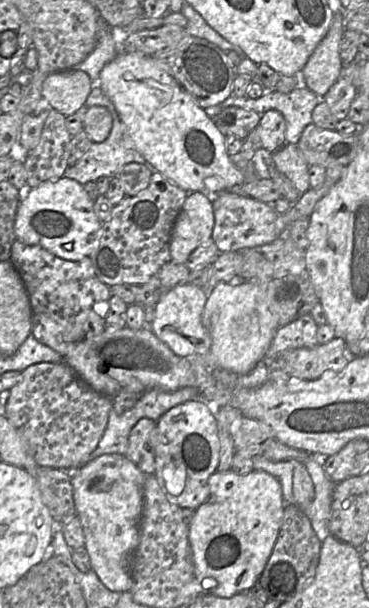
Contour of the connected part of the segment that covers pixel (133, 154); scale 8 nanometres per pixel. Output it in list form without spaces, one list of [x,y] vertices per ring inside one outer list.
[[[100,87],[92,88],[88,95],[85,105],[87,108],[92,106],[102,106],[106,108],[112,116],[112,129],[106,140],[102,142],[93,142],[89,151],[74,165],[68,166],[63,176],[74,179],[80,184],[84,185],[88,181],[96,181],[101,176],[112,178],[115,176],[124,165],[137,162],[147,165],[152,173],[155,170],[152,165],[136,150],[133,140],[131,139],[125,124],[120,119],[113,103],[103,93]]]

